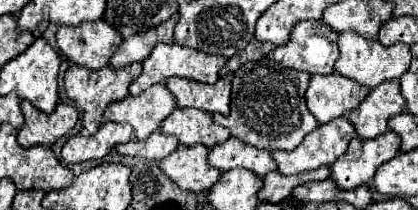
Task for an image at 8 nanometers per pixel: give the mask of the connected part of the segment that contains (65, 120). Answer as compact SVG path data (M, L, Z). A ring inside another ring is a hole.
M24 100L22 112L24 112L24 126L18 130L18 144L24 148L52 146L78 122L78 110L62 102L56 106L52 114L44 114L36 110L28 100Z

